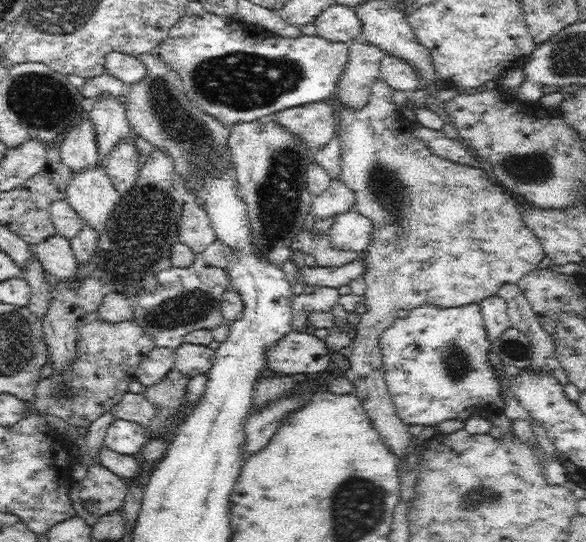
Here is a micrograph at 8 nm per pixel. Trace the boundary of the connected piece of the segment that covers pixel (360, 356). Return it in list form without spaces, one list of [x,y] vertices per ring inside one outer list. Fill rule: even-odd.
[[[378,76],[371,86],[371,96],[368,98],[368,102],[366,102],[364,108],[353,110],[353,108],[349,106],[343,106],[343,104],[339,103],[335,104],[340,110],[340,122],[336,127],[336,135],[341,142],[340,180],[350,188],[350,190],[353,190],[353,194],[356,198],[353,209],[373,222],[372,240],[370,240],[369,248],[364,254],[360,255],[364,258],[364,264],[366,264],[366,270],[364,270],[363,276],[366,282],[366,291],[363,297],[367,310],[359,315],[358,330],[356,330],[356,334],[352,340],[352,352],[348,358],[349,369],[341,373],[354,385],[354,394],[358,395],[364,410],[368,413],[368,416],[370,416],[372,426],[380,432],[380,438],[384,440],[384,444],[388,444],[388,448],[392,448],[390,451],[392,451],[392,454],[396,454],[396,459],[398,459],[398,464],[400,464],[401,460],[412,450],[414,442],[412,441],[412,435],[408,433],[408,424],[396,414],[396,407],[391,399],[391,392],[388,390],[385,382],[383,356],[381,353],[381,346],[379,345],[381,334],[384,330],[392,326],[394,320],[398,318],[398,311],[401,309],[412,311],[414,308],[424,305],[425,303],[440,308],[462,307],[473,303],[480,305],[481,300],[496,295],[504,284],[517,284],[522,277],[528,275],[532,270],[537,269],[538,264],[545,258],[545,253],[542,249],[542,244],[538,241],[538,237],[522,220],[522,215],[514,195],[502,186],[502,184],[496,184],[491,182],[490,179],[488,180],[486,172],[483,172],[480,167],[463,165],[434,154],[425,145],[423,140],[418,140],[414,136],[412,130],[413,121],[407,119],[402,109],[392,100],[394,92],[395,90],[384,79]]]

